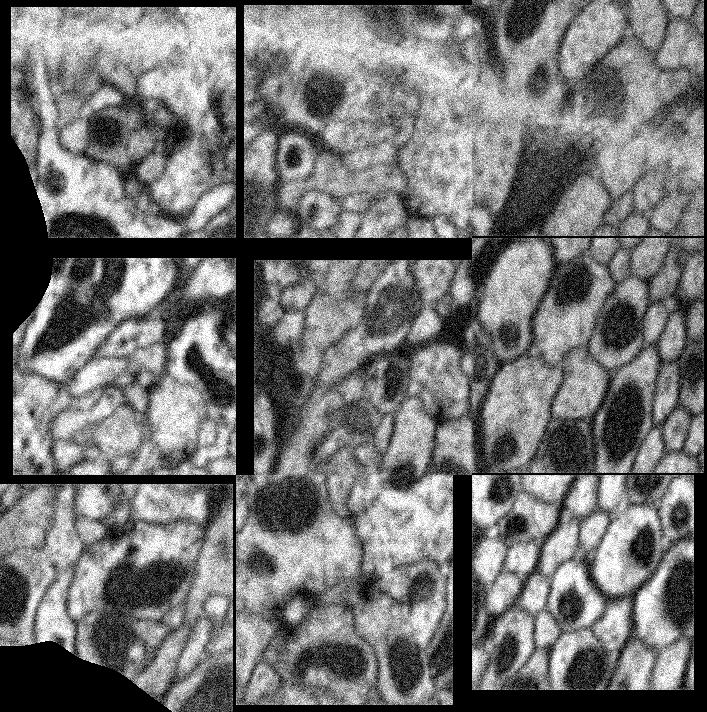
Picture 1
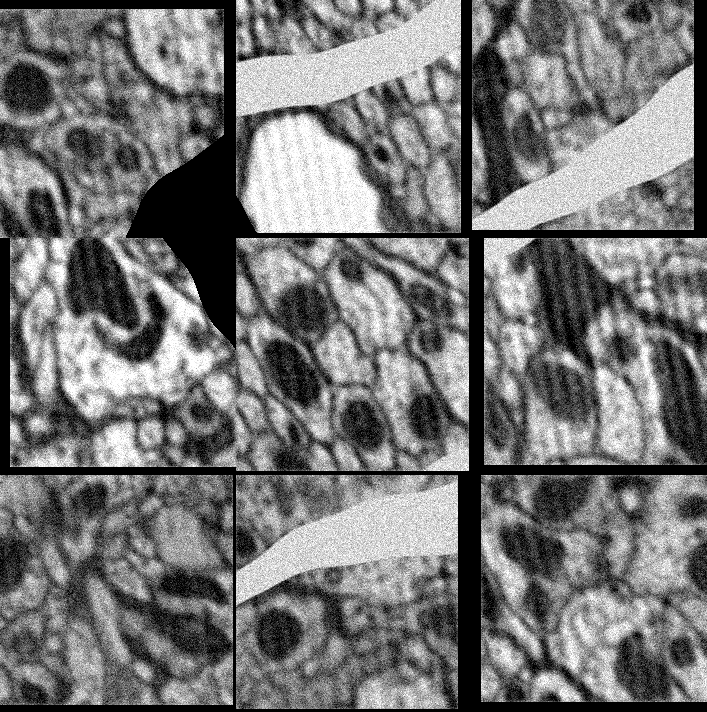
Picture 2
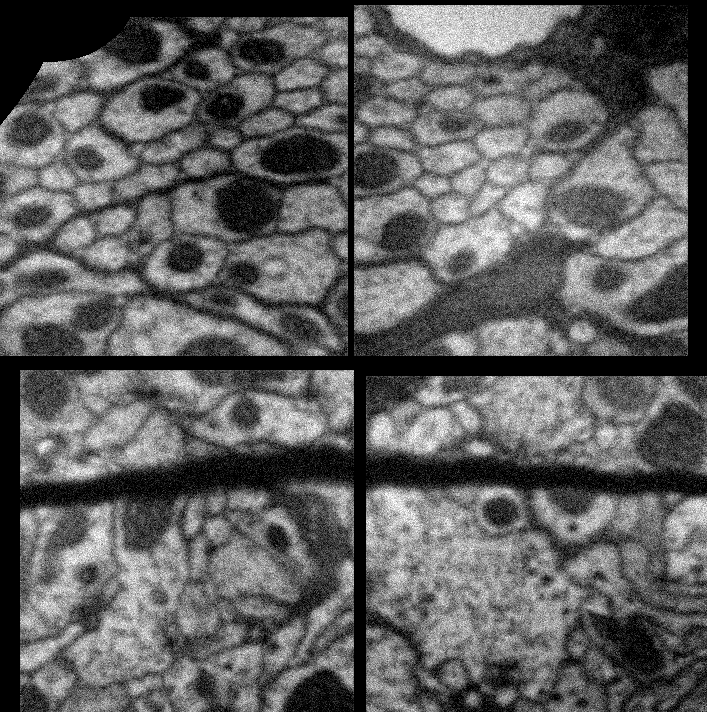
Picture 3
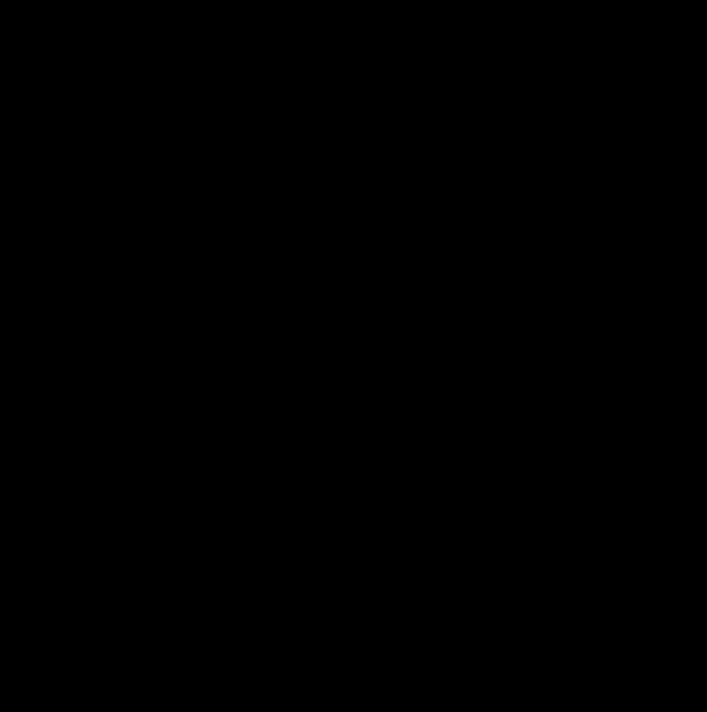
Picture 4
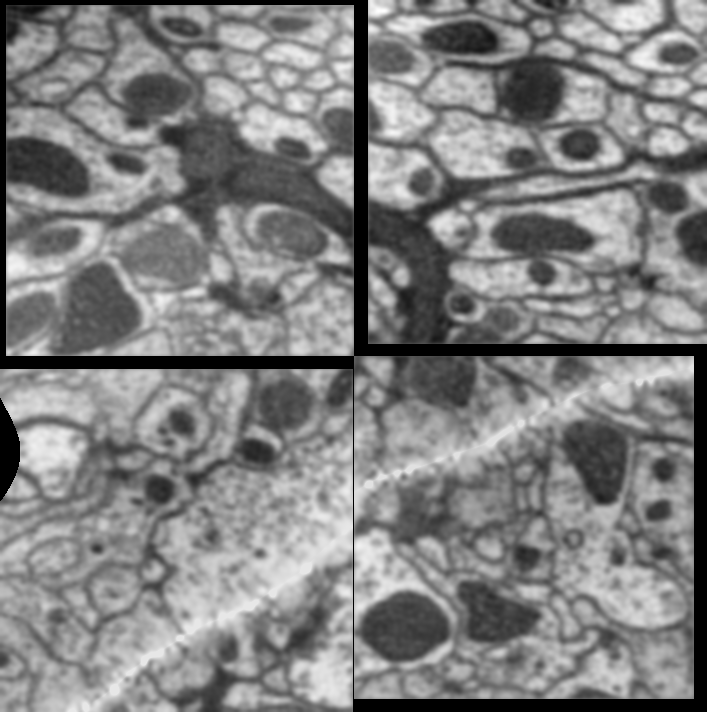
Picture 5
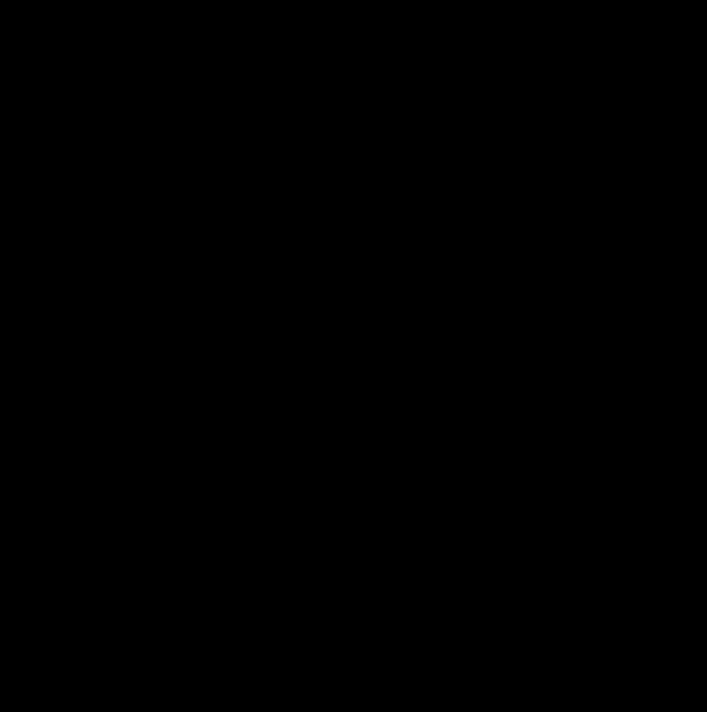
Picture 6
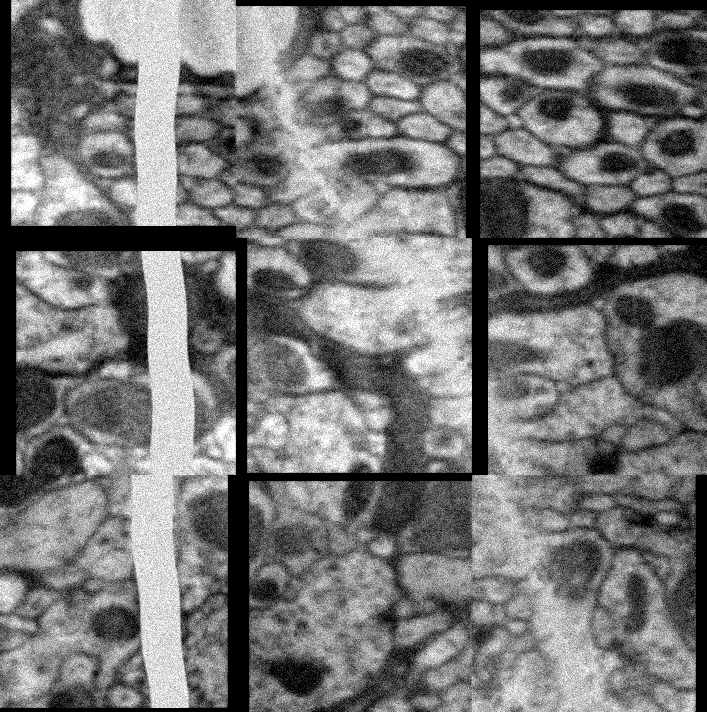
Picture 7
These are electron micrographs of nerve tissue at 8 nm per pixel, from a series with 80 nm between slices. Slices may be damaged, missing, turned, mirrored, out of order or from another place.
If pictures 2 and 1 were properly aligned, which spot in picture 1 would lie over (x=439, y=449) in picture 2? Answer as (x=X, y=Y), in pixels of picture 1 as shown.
(x=590, y=247)

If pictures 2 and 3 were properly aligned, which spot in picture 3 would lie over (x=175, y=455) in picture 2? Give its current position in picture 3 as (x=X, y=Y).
(x=489, y=682)

